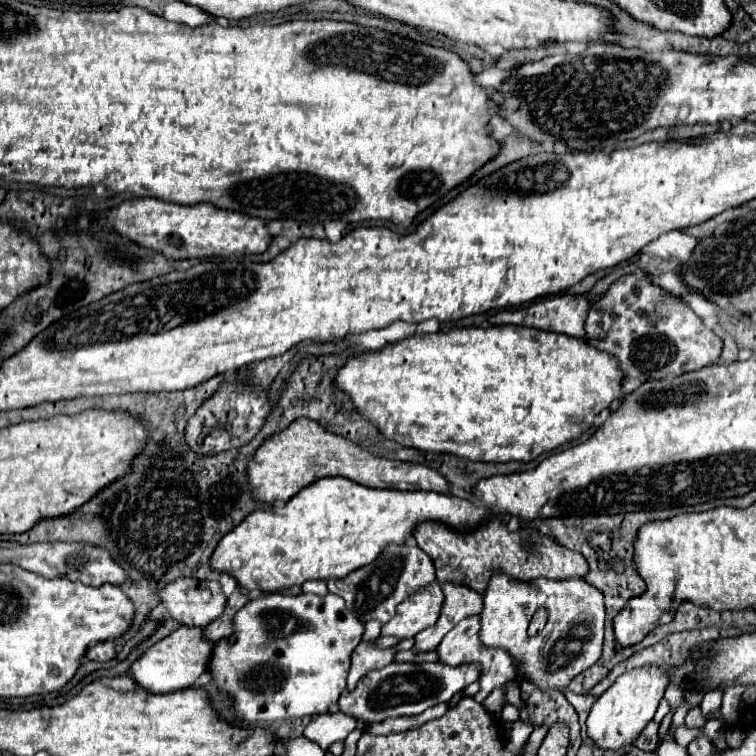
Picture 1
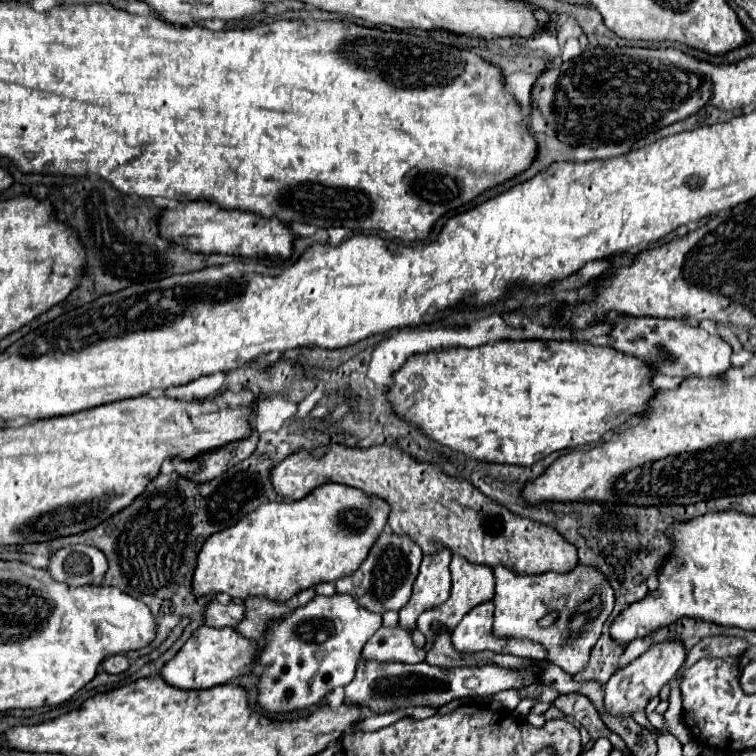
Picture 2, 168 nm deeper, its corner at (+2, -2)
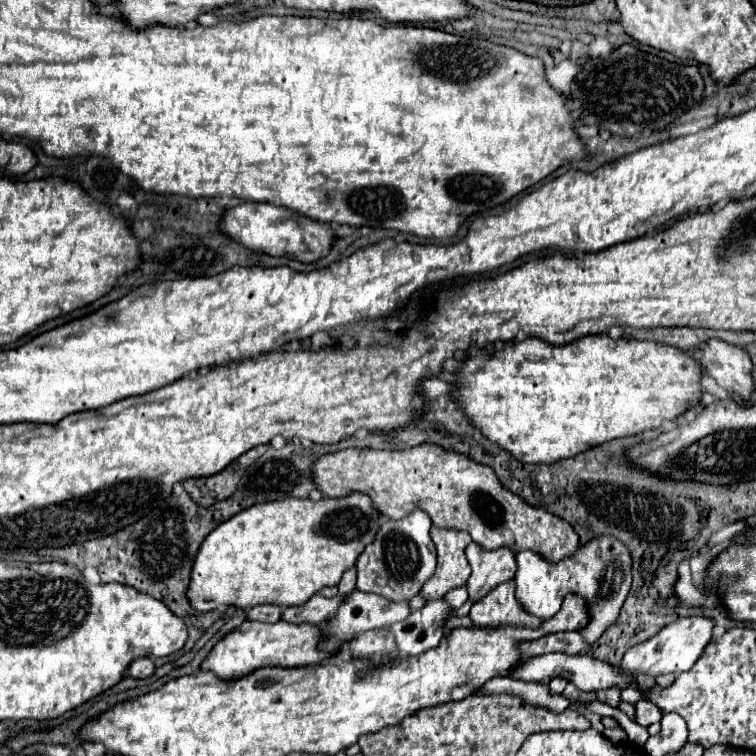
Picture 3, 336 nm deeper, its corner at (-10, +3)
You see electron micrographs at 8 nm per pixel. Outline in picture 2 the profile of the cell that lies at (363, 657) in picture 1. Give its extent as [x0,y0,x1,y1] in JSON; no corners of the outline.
[362,628,426,664]

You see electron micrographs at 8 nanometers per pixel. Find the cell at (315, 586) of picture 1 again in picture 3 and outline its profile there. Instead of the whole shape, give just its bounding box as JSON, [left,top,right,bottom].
[338,567,356,595]

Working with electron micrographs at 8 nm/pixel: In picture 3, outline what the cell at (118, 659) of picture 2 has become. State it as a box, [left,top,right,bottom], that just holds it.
[128,657,154,679]

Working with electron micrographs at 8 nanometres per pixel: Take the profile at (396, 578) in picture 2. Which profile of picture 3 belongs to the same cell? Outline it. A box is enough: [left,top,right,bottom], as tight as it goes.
[356,511,436,601]

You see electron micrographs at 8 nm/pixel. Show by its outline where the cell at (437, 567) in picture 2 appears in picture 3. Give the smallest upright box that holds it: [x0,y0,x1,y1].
[420,527,472,601]

